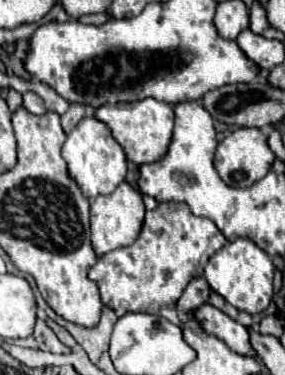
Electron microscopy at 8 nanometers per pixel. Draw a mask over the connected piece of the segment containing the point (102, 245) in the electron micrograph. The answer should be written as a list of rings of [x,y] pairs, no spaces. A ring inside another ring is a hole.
[[[122,182],[112,194],[98,196],[90,206],[90,232],[92,232],[92,248],[96,256],[104,256],[110,250],[130,246],[144,222],[144,202],[136,188],[128,182]]]

